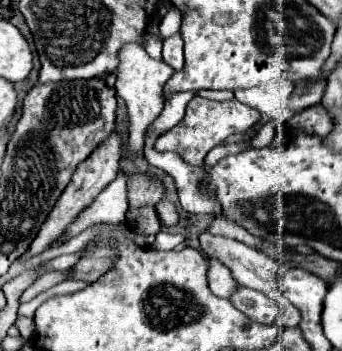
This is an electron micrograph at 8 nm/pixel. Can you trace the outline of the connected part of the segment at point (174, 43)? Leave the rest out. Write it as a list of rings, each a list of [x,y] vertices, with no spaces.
[[[175,33],[171,35],[169,39],[163,41],[163,59],[167,65],[175,67],[175,71],[179,71],[183,67],[183,39],[181,39],[181,33]]]

